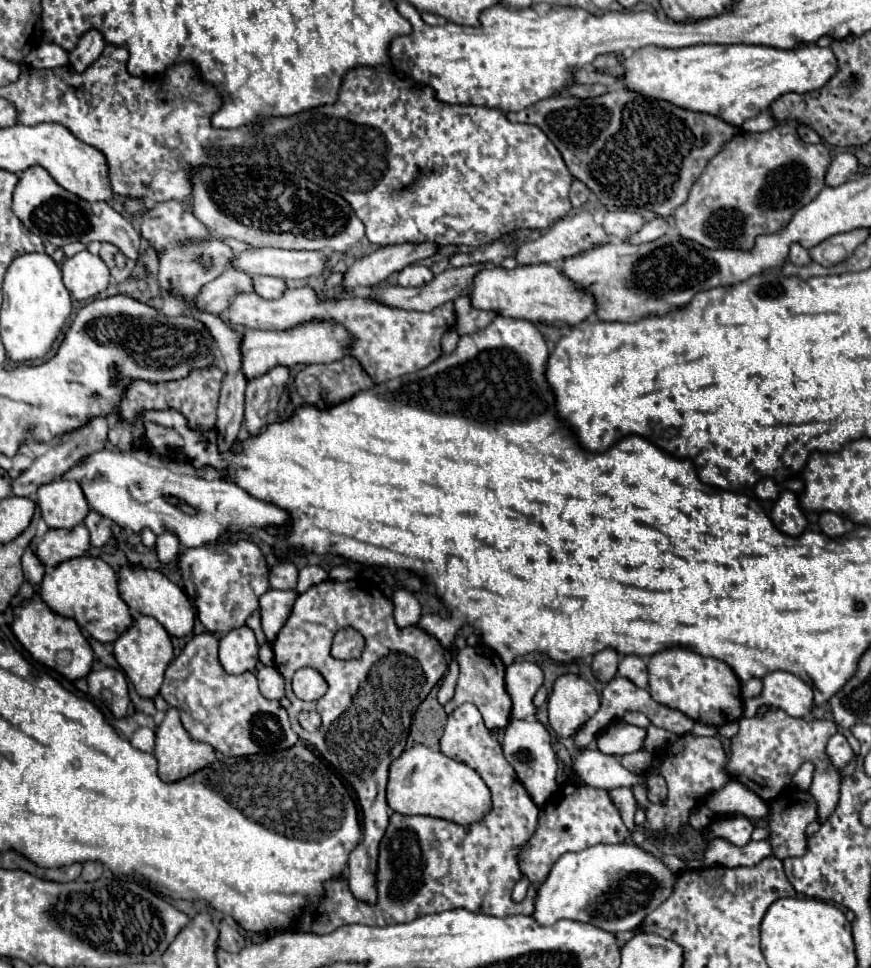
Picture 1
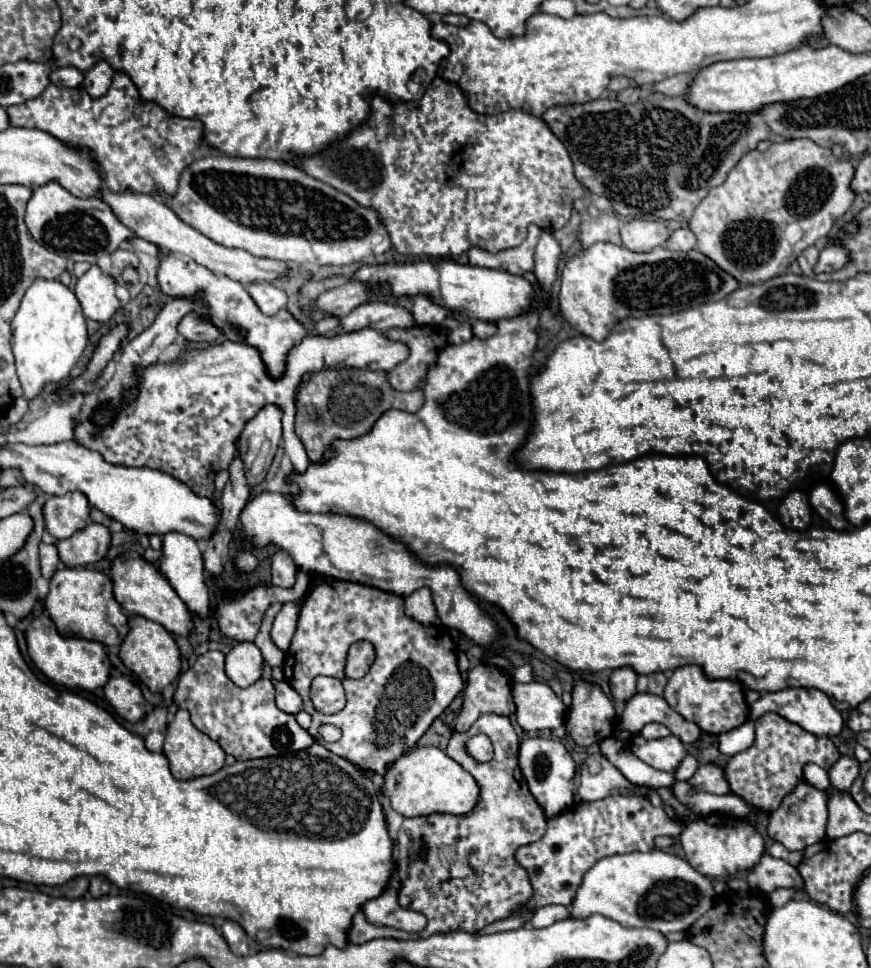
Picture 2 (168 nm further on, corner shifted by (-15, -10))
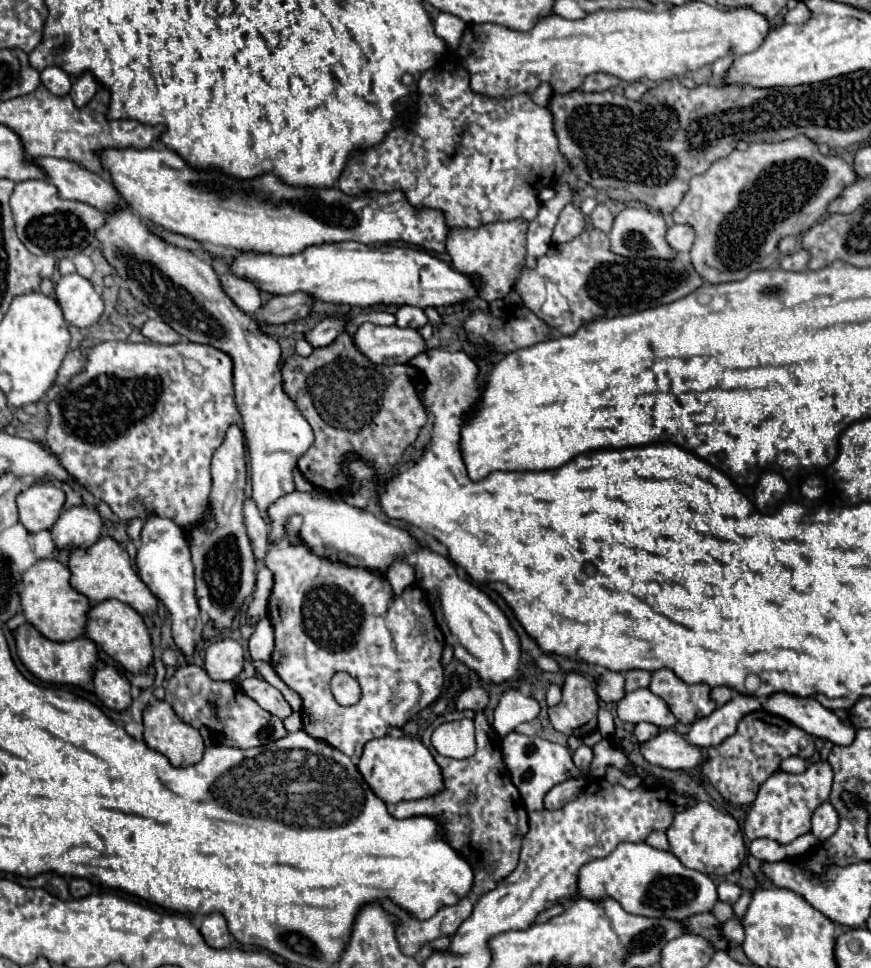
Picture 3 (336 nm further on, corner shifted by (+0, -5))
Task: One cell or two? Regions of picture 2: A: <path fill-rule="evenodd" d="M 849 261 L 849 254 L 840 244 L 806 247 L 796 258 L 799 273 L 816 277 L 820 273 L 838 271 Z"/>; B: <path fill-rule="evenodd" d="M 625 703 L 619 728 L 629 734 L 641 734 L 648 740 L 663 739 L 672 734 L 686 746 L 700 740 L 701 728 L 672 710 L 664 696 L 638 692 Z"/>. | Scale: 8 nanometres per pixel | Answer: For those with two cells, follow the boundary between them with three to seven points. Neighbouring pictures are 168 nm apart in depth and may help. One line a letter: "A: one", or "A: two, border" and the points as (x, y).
A: two, border (820, 247), (818, 257), (812, 266), (814, 275)
B: two, border (640, 733), (649, 722), (653, 721), (664, 724), (671, 733)

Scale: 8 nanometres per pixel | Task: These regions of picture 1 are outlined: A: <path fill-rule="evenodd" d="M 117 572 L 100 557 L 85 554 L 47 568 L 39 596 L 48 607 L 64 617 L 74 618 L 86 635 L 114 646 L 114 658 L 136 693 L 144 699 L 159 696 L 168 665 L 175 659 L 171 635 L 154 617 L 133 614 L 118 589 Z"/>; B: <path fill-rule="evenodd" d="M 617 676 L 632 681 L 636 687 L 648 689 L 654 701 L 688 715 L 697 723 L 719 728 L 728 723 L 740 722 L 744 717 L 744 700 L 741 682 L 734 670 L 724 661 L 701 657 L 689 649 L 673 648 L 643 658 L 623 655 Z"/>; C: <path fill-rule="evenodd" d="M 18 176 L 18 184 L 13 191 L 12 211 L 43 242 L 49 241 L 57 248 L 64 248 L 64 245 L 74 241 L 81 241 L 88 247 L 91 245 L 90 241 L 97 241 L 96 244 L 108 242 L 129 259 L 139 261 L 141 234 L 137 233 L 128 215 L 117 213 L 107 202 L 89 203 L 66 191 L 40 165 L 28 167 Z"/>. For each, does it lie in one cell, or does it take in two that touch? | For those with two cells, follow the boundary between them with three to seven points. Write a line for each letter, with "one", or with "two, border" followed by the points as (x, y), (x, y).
A: two, border (134, 615), (132, 624), (113, 644)
B: two, border (646, 658), (648, 673), (648, 688)
C: one

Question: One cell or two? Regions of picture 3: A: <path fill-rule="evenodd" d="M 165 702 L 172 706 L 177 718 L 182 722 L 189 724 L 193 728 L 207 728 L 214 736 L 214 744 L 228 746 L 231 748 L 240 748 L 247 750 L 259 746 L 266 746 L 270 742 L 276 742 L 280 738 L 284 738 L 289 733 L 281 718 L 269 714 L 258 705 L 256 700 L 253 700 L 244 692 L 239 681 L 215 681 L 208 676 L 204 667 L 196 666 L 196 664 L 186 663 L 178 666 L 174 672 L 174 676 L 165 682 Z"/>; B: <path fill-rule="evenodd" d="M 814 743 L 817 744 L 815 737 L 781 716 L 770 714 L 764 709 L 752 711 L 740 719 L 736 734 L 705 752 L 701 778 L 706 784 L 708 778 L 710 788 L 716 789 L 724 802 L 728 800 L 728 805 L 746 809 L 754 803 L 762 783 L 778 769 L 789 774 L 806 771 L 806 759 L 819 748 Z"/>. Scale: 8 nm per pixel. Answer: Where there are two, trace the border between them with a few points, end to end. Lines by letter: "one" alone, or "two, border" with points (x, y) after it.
A: one
B: two, border (805, 759), (798, 755), (786, 756), (780, 762), (780, 768)

